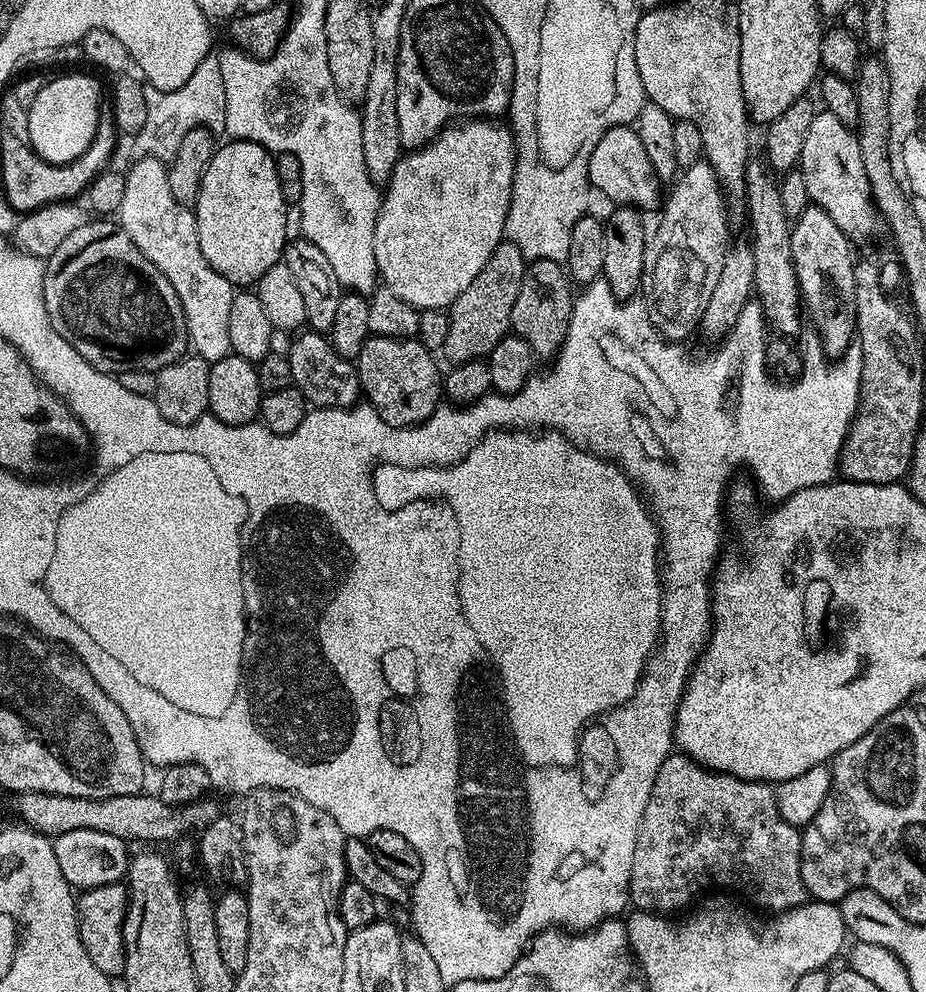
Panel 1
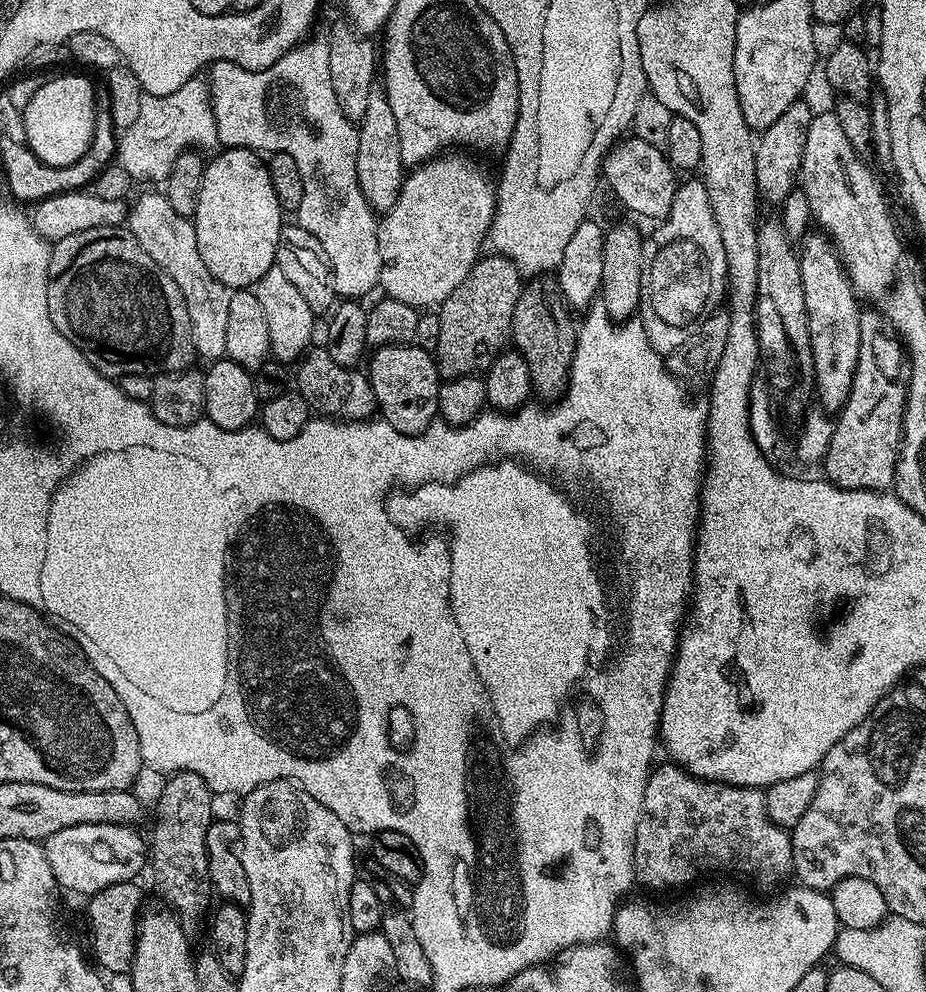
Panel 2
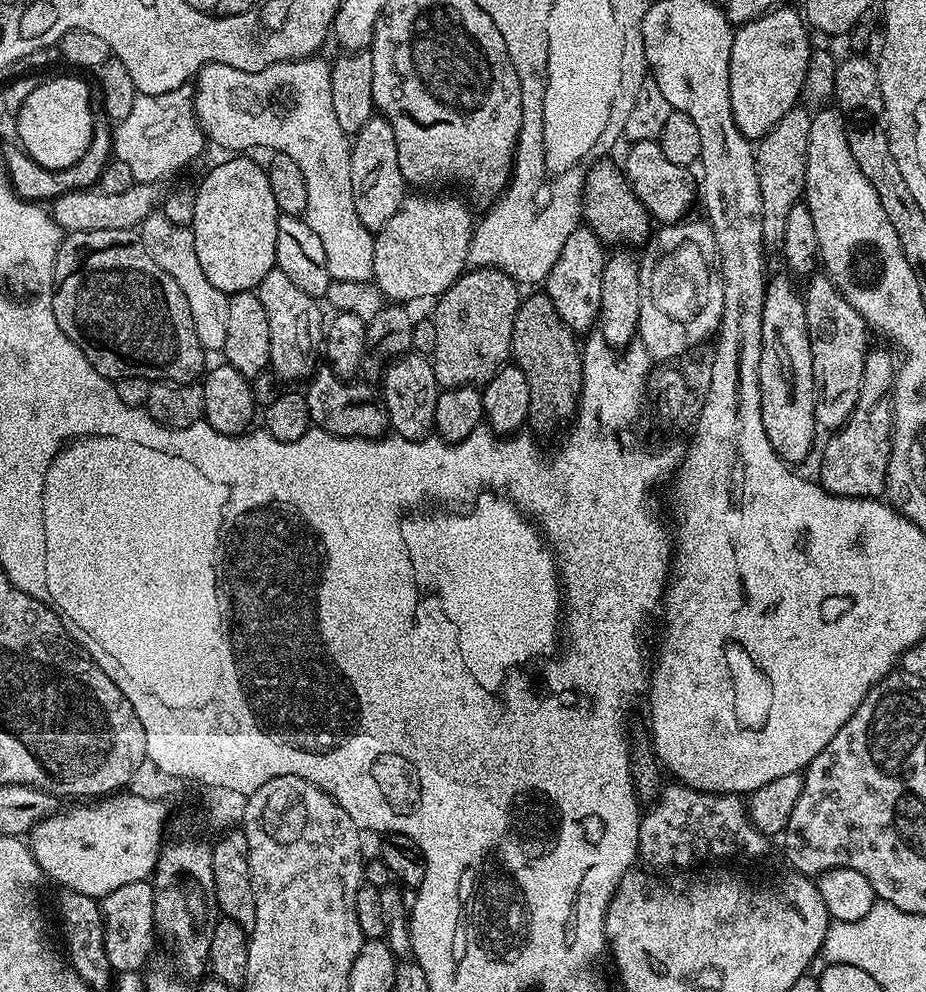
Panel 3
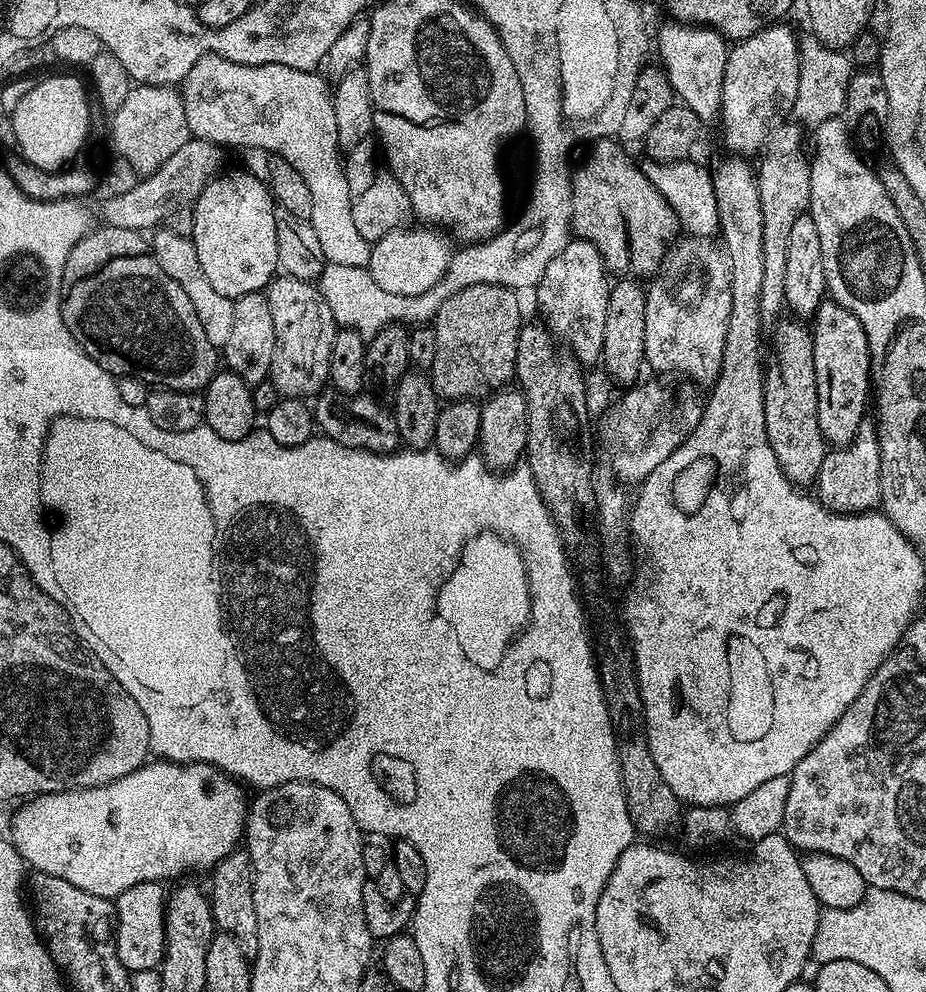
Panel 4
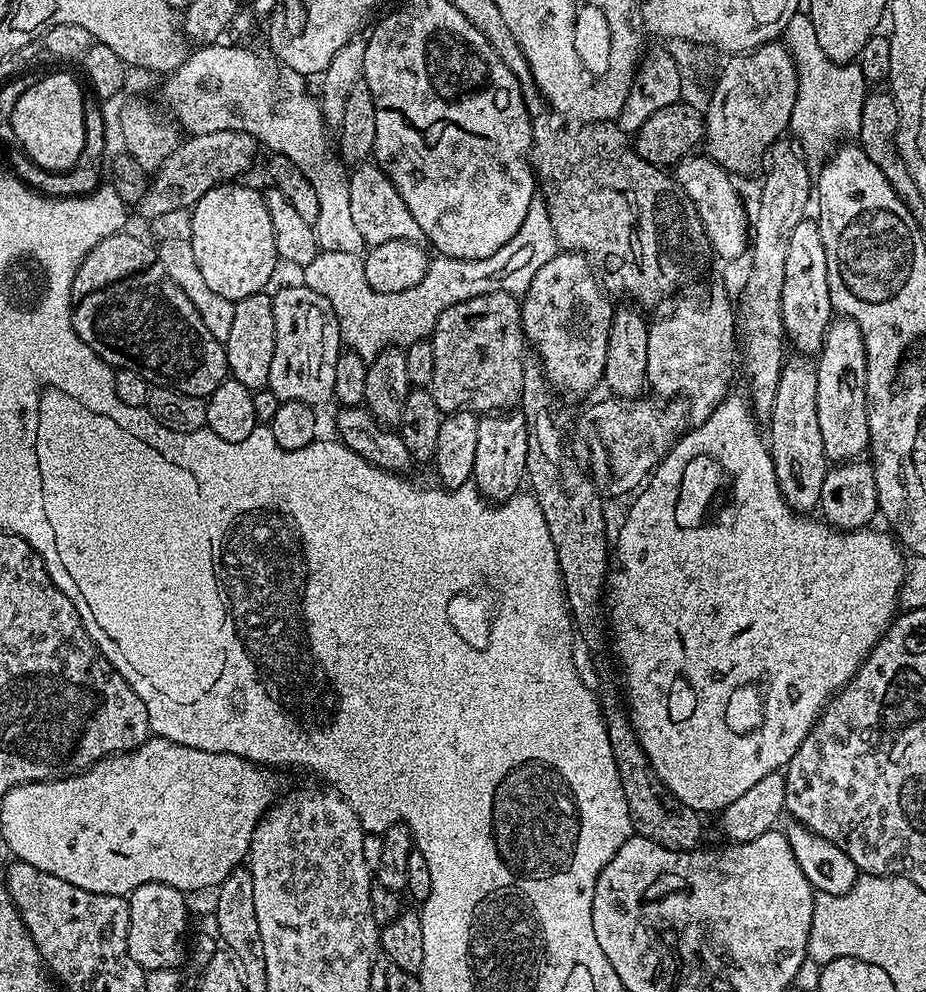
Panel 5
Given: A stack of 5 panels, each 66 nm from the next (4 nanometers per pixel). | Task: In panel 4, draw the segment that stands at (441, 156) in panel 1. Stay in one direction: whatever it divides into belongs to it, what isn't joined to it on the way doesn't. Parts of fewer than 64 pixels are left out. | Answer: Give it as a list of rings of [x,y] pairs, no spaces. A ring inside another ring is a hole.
[[[428,226],[395,228],[372,244],[368,273],[389,294],[417,296],[426,294],[444,275],[452,261],[453,249],[443,240],[439,231]]]

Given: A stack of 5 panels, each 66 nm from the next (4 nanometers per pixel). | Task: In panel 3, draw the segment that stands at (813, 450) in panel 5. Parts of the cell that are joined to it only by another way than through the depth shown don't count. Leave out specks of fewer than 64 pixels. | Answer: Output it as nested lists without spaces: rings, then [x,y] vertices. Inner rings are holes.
[[[773,275],[766,286],[766,298],[762,306],[762,358],[758,362],[758,382],[760,383],[760,397],[762,398],[762,426],[766,438],[770,438],[770,446],[783,458],[785,464],[797,466],[812,452],[812,443],[816,440],[818,425],[816,423],[816,379],[814,378],[814,358],[810,358],[810,330],[806,326],[806,310],[801,289],[796,289],[797,281],[791,275]]]

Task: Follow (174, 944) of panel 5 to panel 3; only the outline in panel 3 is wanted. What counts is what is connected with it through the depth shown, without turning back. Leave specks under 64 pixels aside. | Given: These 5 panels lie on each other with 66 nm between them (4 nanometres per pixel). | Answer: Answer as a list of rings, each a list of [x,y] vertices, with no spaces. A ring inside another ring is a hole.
[[[148,880],[126,882],[102,897],[100,914],[104,918],[104,949],[113,973],[140,972],[152,952],[152,935],[157,935],[155,894]]]

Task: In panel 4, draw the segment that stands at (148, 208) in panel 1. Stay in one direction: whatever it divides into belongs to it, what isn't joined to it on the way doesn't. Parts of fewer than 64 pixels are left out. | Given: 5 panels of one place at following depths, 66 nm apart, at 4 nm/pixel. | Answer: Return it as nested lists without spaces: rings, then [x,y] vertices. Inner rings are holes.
[[[164,226],[153,231],[151,236],[150,251],[158,266],[162,266],[162,270],[166,270],[166,274],[170,274],[170,278],[174,278],[174,282],[178,282],[182,290],[186,290],[186,295],[194,305],[194,314],[198,314],[198,322],[202,322],[202,331],[206,334],[206,338],[210,338],[210,346],[223,350],[230,339],[234,322],[233,297],[218,294],[218,290],[214,290],[213,284],[206,279],[206,273],[202,271],[202,262],[198,262],[198,250],[194,250],[191,235],[176,233],[169,226]]]

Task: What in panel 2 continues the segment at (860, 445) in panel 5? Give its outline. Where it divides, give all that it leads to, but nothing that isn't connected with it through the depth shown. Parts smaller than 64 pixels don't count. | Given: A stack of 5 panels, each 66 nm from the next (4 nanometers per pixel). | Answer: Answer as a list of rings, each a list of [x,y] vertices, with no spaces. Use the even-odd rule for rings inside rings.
[[[809,233],[801,241],[798,252],[799,270],[802,274],[802,294],[806,294],[806,314],[810,330],[810,346],[812,347],[812,374],[814,390],[827,413],[836,414],[843,408],[852,389],[852,375],[858,366],[858,338],[860,337],[861,301],[858,299],[852,279],[844,268],[843,260],[836,251],[835,244],[823,233]]]

